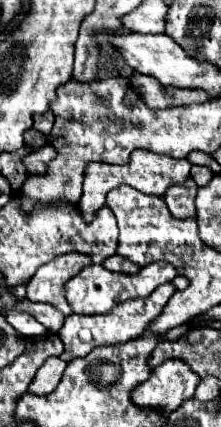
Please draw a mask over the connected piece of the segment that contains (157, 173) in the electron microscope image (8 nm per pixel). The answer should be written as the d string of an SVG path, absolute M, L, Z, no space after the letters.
M136 149L130 157L128 165L106 165L106 163L90 163L86 169L84 177L84 195L80 199L80 213L84 213L84 221L92 223L92 217L96 217L96 209L102 209L106 203L106 195L120 187L120 185L130 185L136 191L144 195L156 195L164 197L166 189L172 185L184 185L184 181L190 175L190 161L188 159L174 159L174 157L160 157L156 153Z

